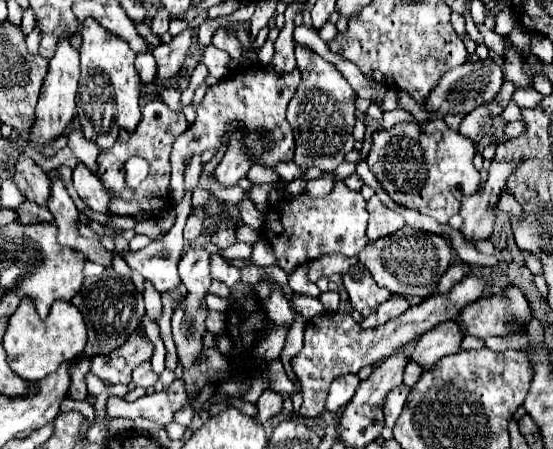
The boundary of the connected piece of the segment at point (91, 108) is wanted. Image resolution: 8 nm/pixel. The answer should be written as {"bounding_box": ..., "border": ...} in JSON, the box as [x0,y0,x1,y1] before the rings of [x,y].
{"bounding_box":[76,18,140,148],"border":[[[88,18],[82,22],[84,44],[80,50],[80,90],[76,102],[76,114],[84,134],[92,138],[100,148],[110,148],[120,128],[134,130],[140,122],[140,76],[134,68],[136,52],[126,40],[100,28],[96,20]]]}

